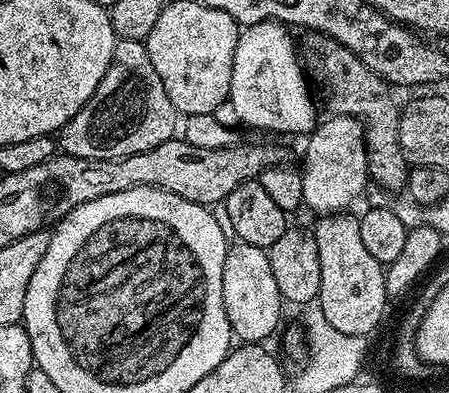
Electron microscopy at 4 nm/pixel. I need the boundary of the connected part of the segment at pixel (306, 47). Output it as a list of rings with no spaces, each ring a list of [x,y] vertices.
[[[312,30],[304,31],[302,35],[303,37],[298,37],[297,40],[297,51],[308,81],[315,83],[316,80],[319,83],[317,96],[321,104],[321,99],[323,99],[324,106],[328,108],[326,111],[330,115],[351,116],[363,124],[363,137],[367,143],[367,175],[370,183],[375,184],[388,194],[402,193],[407,187],[409,165],[399,145],[399,113],[401,108],[398,103],[395,105],[395,96],[391,93],[394,92],[392,85],[378,76],[369,66],[365,66],[365,62],[361,62],[361,58],[357,58],[357,54],[353,54],[345,46],[341,46],[341,42]]]

